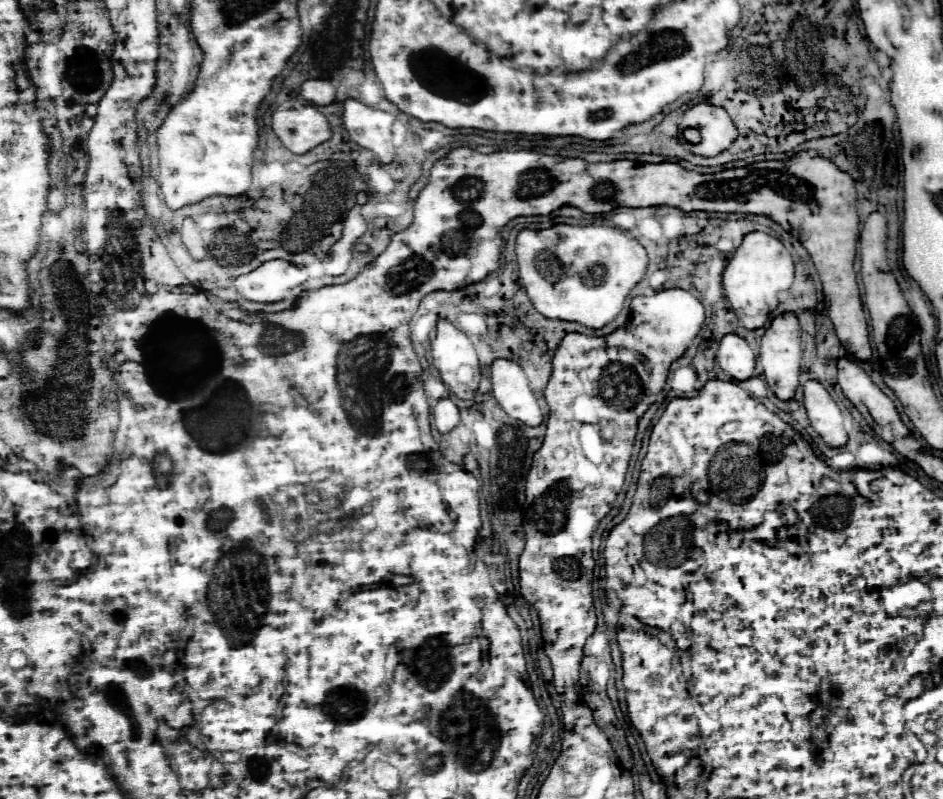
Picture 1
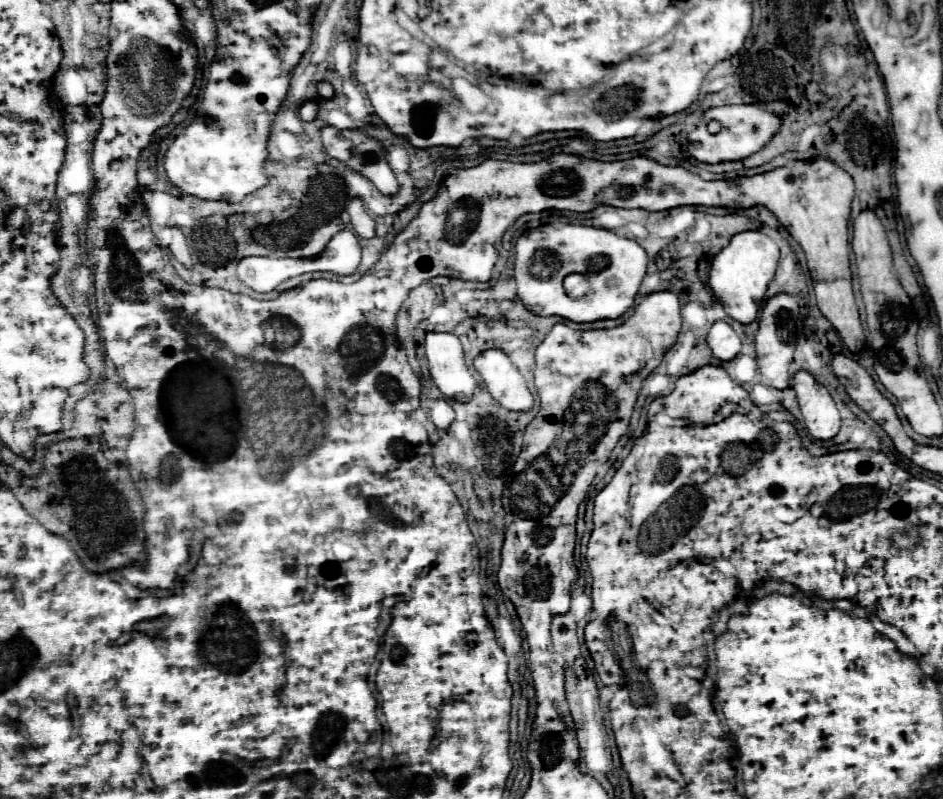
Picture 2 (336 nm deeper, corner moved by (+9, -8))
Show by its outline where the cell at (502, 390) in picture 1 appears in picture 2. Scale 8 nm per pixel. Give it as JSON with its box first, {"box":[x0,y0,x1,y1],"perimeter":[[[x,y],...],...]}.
{"box":[473,348,533,412],"perimeter":[[[497,348],[485,350],[475,358],[473,366],[481,374],[489,394],[503,408],[515,412],[527,412],[533,408],[533,394],[529,392],[525,378],[505,352]]]}

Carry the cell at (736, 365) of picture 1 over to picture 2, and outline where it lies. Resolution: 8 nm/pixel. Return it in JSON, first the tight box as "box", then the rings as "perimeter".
{"box":[707,322,741,360],"perimeter":[[[715,322],[707,334],[707,344],[719,360],[733,360],[741,350],[741,338],[727,322]]]}

